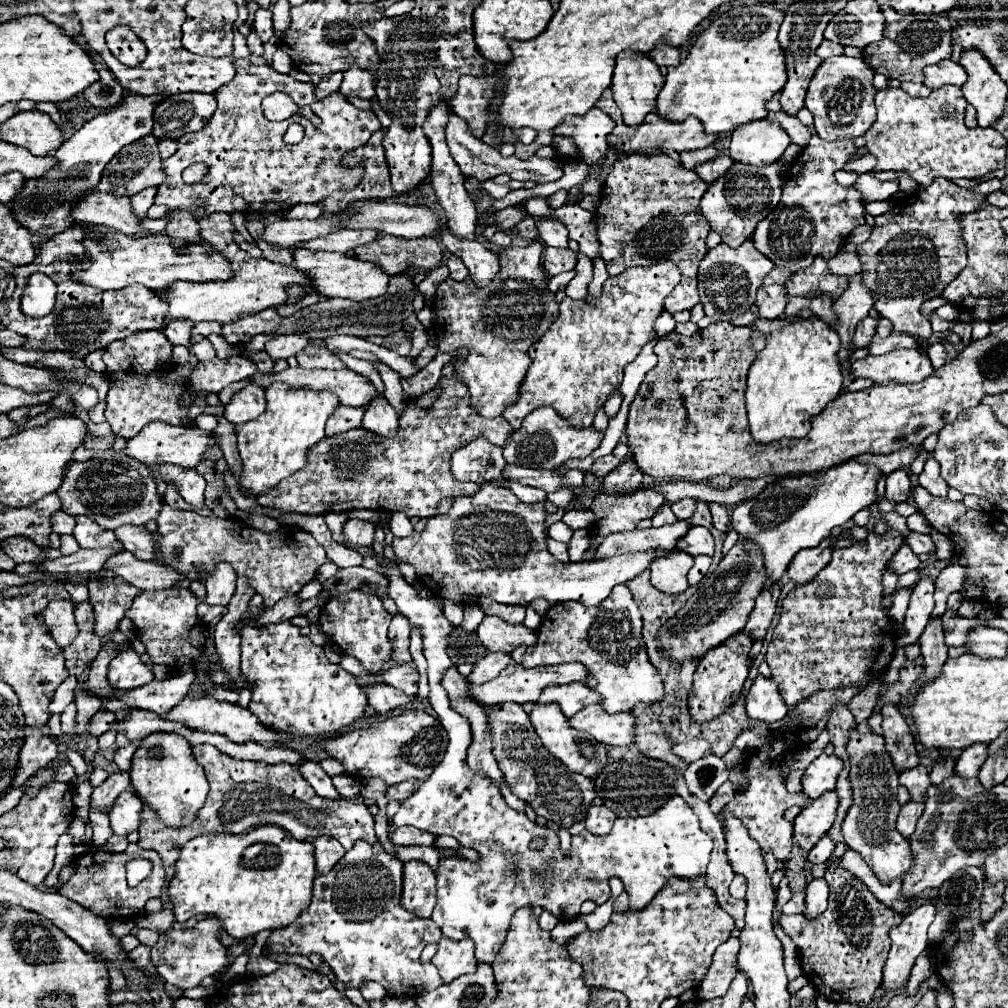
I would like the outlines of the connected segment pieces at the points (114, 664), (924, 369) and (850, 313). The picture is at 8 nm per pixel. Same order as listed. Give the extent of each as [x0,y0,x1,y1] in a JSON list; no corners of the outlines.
[[108,648,154,690],[852,348,934,384],[834,274,874,362]]

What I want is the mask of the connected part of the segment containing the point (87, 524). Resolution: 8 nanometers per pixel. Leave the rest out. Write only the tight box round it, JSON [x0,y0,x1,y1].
[74,516,120,548]

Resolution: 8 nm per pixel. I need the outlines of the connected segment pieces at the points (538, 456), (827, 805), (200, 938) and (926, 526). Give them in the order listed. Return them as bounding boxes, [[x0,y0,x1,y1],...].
[[504,406,604,470],[794,792,838,850],[152,916,228,990],[907,512,932,534]]

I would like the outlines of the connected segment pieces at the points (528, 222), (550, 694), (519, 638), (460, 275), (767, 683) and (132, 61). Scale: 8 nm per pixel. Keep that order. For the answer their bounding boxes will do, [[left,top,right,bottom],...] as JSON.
[[516,214,539,240],[540,682,602,718],[476,616,538,654],[446,256,468,282],[746,676,788,724],[106,36,146,68]]

